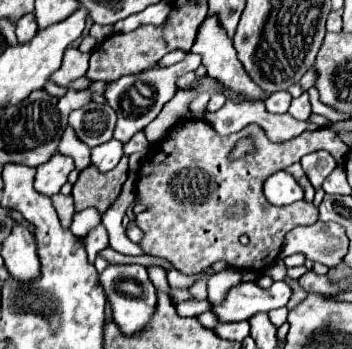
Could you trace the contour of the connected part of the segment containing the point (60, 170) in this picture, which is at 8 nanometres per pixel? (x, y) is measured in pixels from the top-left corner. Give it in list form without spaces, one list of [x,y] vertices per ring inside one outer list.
[[[53,153],[47,163],[37,167],[35,191],[45,193],[47,197],[57,195],[61,191],[61,187],[67,183],[67,177],[71,171],[73,171],[71,157],[65,157],[61,153]]]

